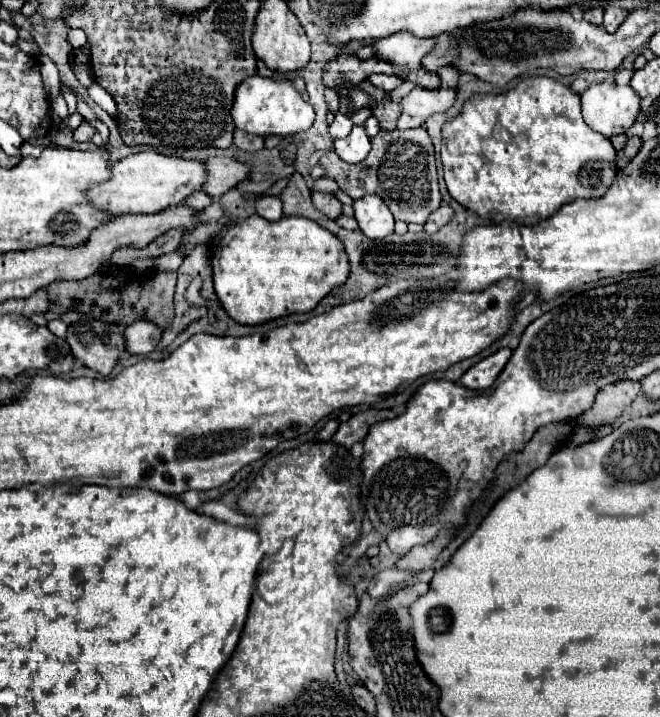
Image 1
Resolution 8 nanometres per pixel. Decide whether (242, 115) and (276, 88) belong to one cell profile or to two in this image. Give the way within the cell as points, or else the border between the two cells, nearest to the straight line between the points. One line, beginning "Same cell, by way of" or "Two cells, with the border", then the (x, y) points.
Same cell, by way of (256, 94)

